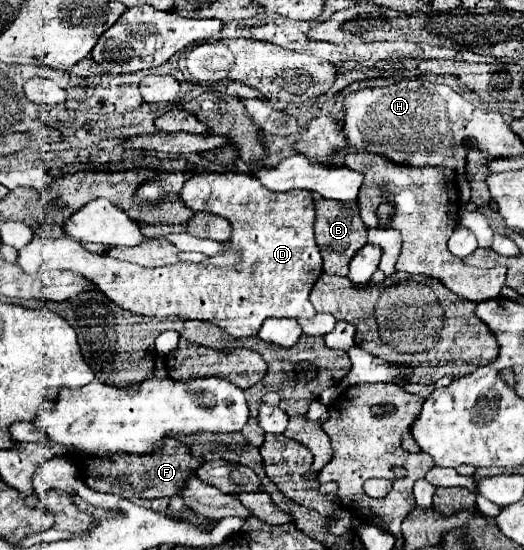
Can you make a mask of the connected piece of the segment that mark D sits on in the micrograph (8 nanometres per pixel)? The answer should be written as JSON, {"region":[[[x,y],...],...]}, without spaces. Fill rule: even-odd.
{"region":[[[199,172],[191,176],[181,192],[183,202],[193,212],[211,212],[227,218],[233,226],[231,236],[231,252],[223,256],[211,256],[201,264],[193,262],[177,262],[173,266],[159,266],[159,268],[145,268],[131,262],[121,262],[111,258],[109,254],[97,254],[85,250],[77,240],[69,236],[57,240],[43,240],[33,238],[27,248],[19,252],[17,264],[33,274],[39,270],[69,270],[75,274],[85,276],[91,280],[107,298],[111,298],[117,306],[149,316],[149,318],[165,318],[177,316],[187,320],[211,320],[219,328],[223,328],[233,338],[245,338],[259,332],[259,326],[265,318],[313,318],[317,312],[309,302],[309,292],[317,278],[323,274],[321,268],[321,254],[313,238],[313,196],[307,190],[291,190],[291,192],[271,192],[257,184],[251,174],[237,174],[237,172]]]}

